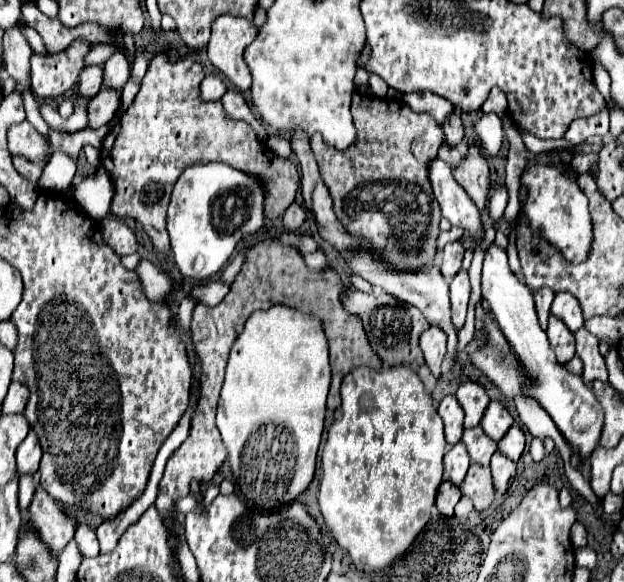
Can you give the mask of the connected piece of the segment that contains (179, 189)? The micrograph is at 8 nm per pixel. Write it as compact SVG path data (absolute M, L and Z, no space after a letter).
M223 163L187 167L175 183L167 213L171 251L181 275L199 281L215 277L229 261L239 239L261 229L263 221L263 191L255 177Z

